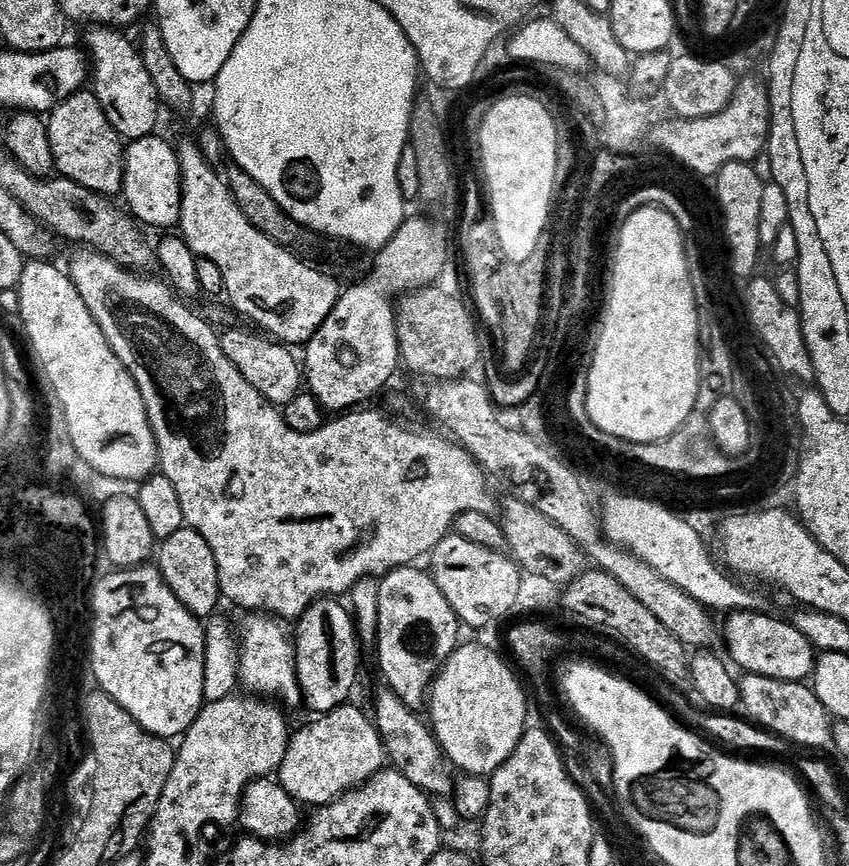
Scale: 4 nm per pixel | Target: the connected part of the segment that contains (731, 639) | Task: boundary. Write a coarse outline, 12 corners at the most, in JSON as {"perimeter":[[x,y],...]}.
{"perimeter":[[733,612],[731,663],[753,676],[807,681],[818,659],[787,619]]}

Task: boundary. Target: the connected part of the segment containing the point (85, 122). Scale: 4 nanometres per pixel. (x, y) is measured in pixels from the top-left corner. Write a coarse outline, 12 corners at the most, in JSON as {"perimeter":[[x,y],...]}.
{"perimeter":[[93,91],[46,122],[57,173],[109,198],[124,140]]}

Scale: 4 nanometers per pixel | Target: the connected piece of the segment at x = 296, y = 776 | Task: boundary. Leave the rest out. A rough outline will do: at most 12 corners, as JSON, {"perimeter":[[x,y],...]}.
{"perimeter":[[355,703],[291,733],[278,782],[331,804],[386,764]]}

